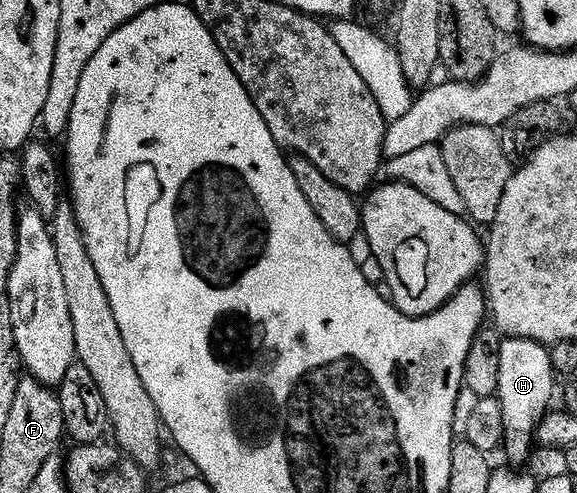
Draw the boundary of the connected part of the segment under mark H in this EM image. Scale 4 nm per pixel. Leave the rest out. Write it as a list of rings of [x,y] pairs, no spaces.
[[[503,338],[500,345],[500,368],[497,398],[503,417],[504,439],[502,451],[509,464],[520,467],[535,444],[537,427],[546,414],[554,395],[556,374],[551,363],[549,348],[545,344],[526,338]]]

